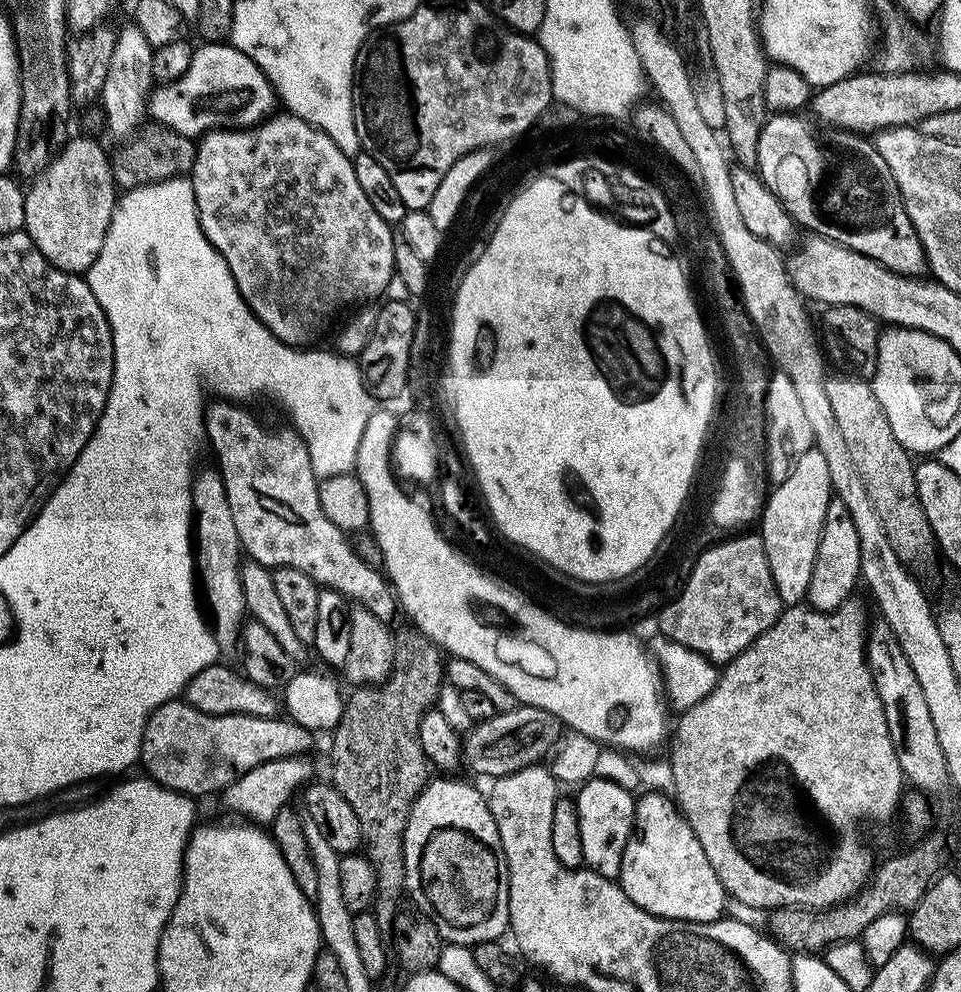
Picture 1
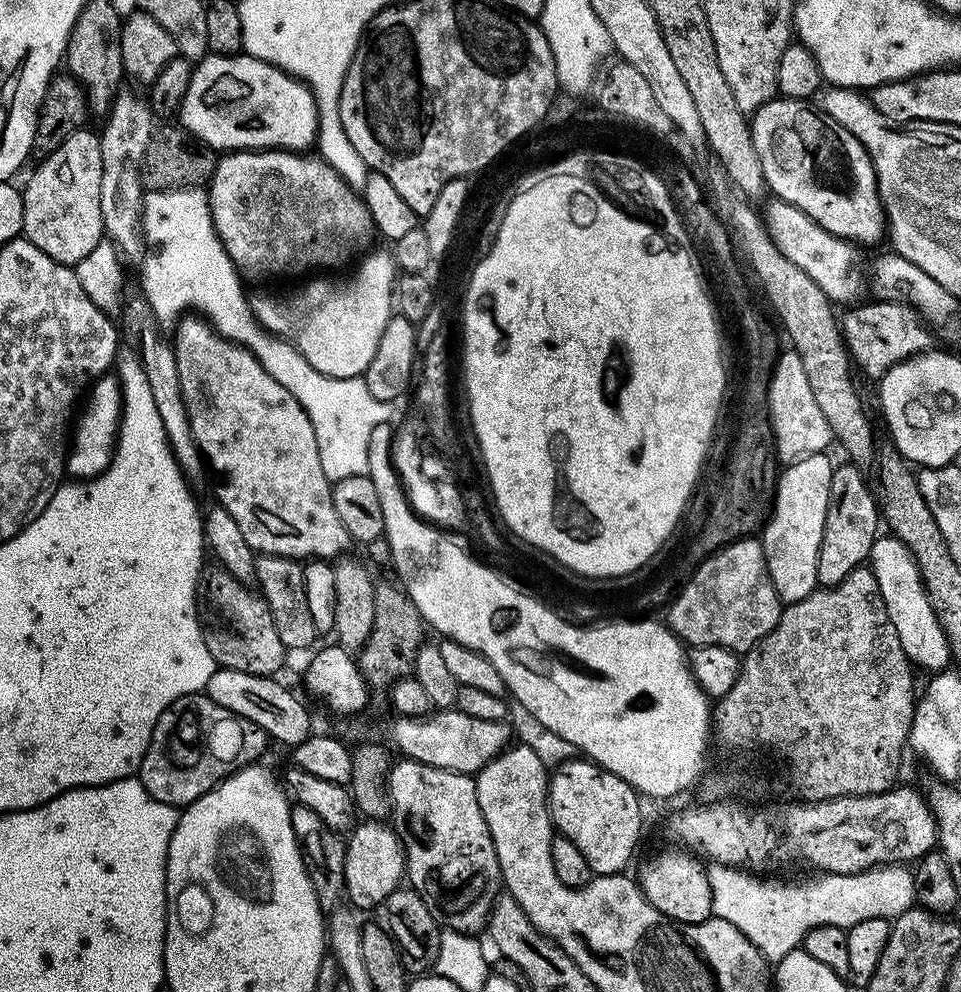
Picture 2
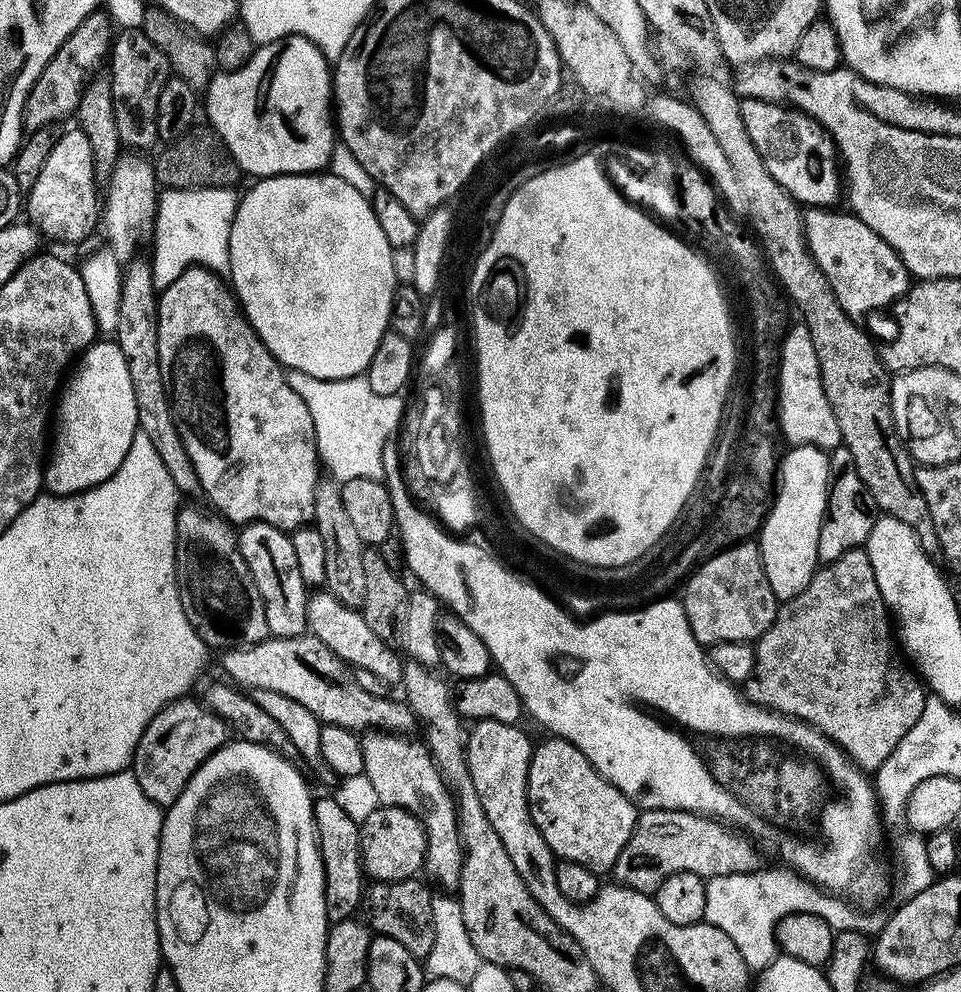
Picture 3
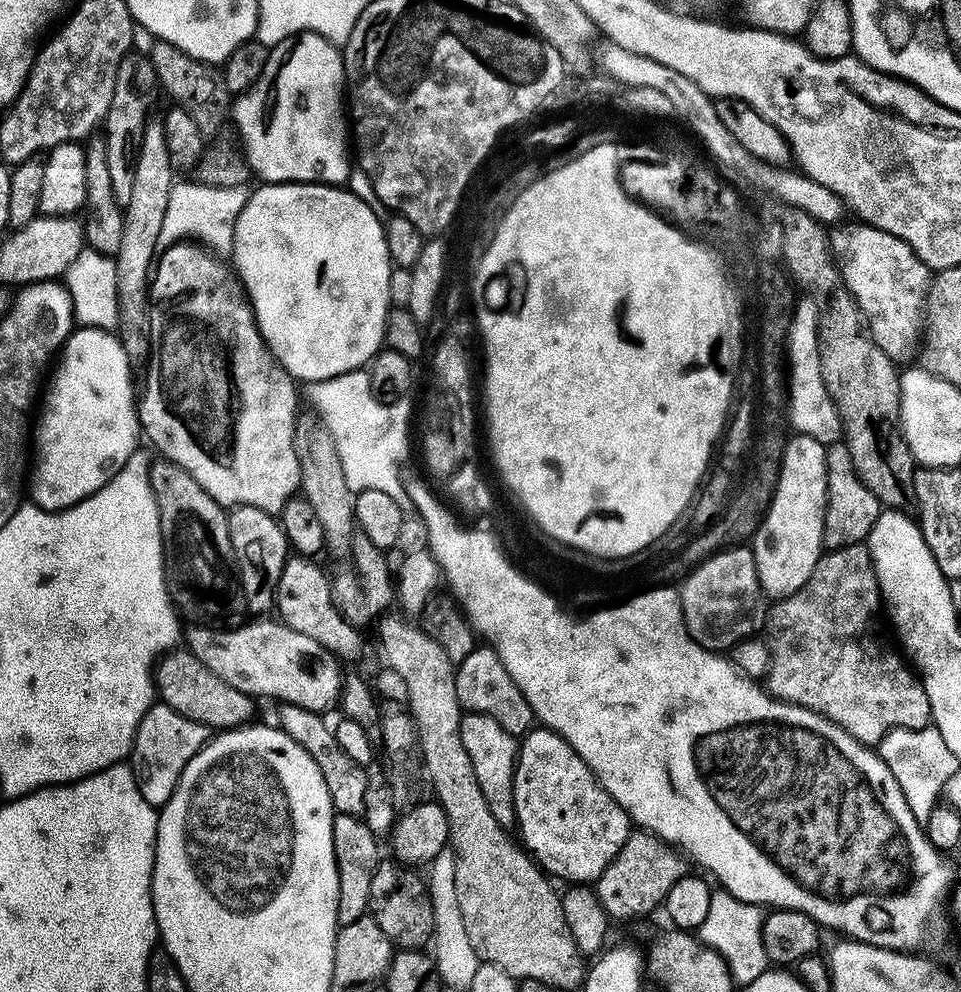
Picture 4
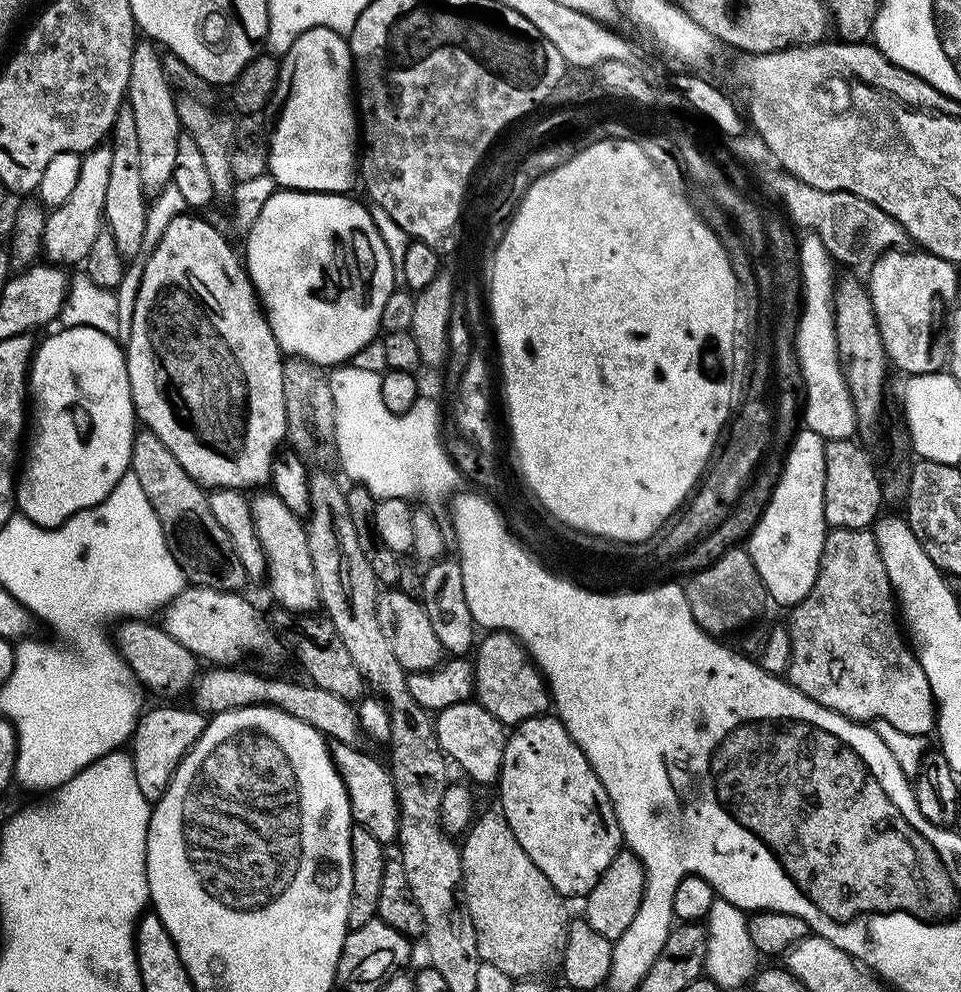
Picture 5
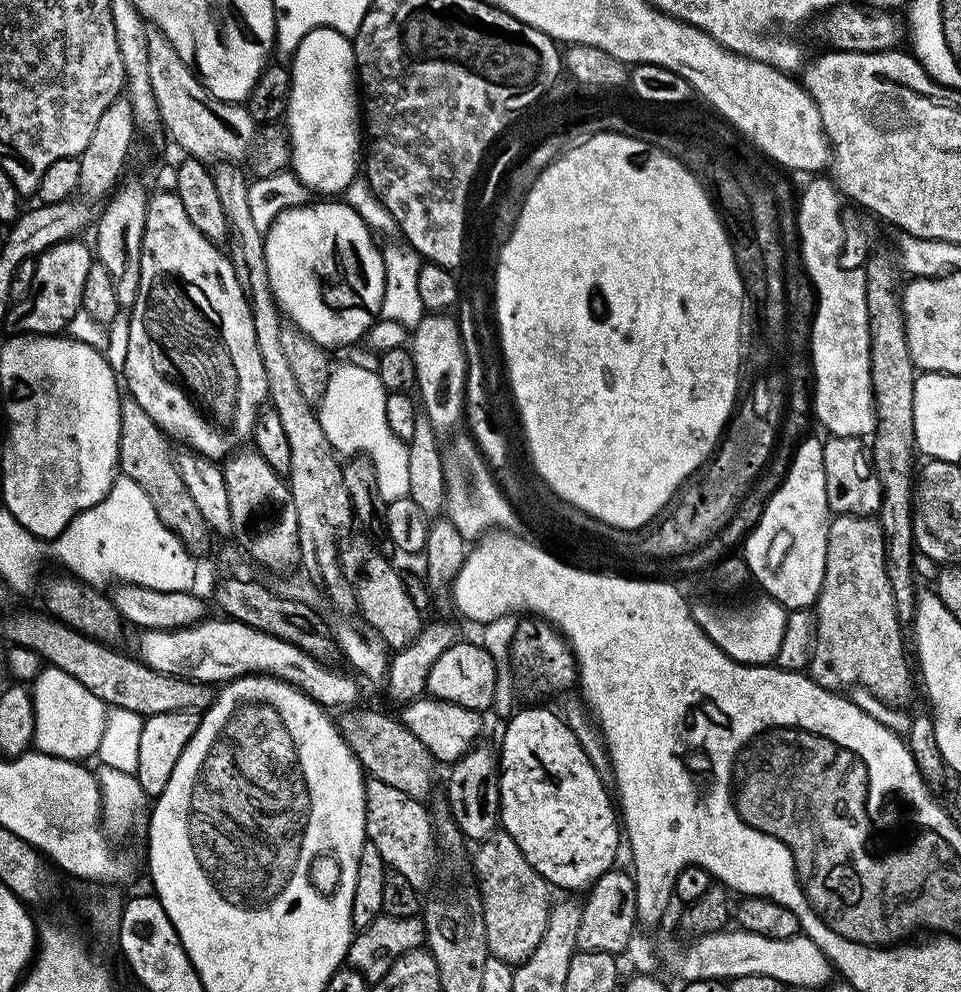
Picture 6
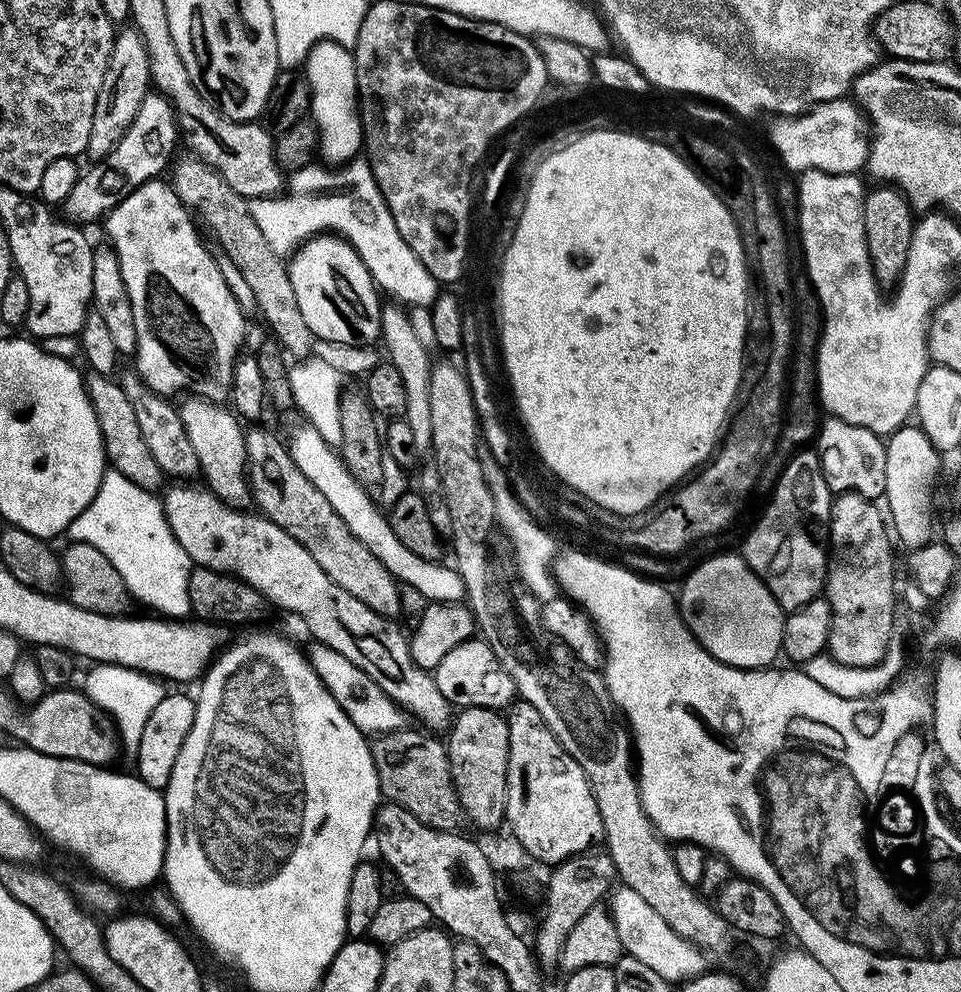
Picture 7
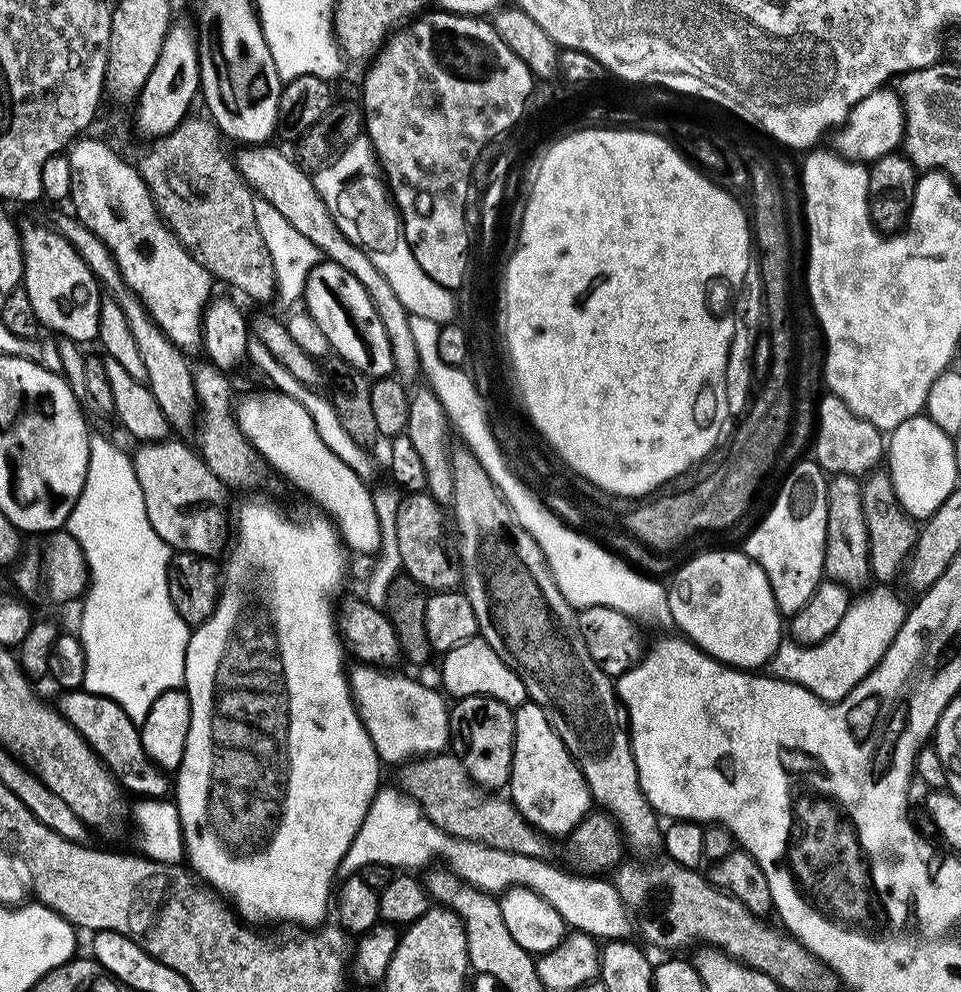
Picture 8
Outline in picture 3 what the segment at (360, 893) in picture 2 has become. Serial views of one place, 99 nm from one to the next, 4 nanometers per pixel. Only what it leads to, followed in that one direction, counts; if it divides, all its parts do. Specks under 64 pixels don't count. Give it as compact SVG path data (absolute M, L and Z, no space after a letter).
M379 806L360 826L360 861L365 877L381 884L413 879L424 867L428 836L420 819L404 808Z

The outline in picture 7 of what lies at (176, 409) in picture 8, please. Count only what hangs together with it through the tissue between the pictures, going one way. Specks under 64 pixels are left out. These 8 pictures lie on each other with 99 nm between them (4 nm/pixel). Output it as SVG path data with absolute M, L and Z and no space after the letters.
M195 394L181 400L184 401L179 401L178 407L182 426L186 426L186 434L190 434L190 442L194 445L194 454L198 454L200 472L205 480L203 483L224 504L245 507L245 503L250 500L250 486L247 482L248 451L245 448L246 434L240 428L239 417L225 405Z

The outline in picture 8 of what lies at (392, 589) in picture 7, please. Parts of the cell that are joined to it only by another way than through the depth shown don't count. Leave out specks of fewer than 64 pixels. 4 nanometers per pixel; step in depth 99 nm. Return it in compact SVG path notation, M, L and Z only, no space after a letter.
M208 362L193 371L196 399L204 424L204 430L199 432L196 443L198 454L225 486L234 484L238 488L256 488L264 476L266 464L251 442L240 433L234 415L232 388L224 376L227 375L221 369Z

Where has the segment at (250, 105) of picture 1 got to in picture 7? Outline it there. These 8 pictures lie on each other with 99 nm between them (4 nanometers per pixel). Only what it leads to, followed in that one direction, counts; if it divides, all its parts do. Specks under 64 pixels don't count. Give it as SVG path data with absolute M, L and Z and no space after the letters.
M320 40L318 43L311 48L308 52L308 57L304 63L304 77L308 82L308 87L311 90L311 102L309 104L309 111L313 123L317 127L318 137L318 152L322 157L324 156L327 163L339 166L343 163L348 163L349 160L355 159L363 149L363 128L361 126L361 120L358 113L358 101L357 101L357 72L356 72L356 61L355 55L343 44L333 42L333 40Z

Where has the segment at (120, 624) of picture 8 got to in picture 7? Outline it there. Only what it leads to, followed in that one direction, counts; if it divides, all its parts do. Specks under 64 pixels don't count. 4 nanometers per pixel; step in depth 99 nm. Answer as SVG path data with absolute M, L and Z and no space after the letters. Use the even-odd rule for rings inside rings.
M111 470L105 471L98 494L90 502L90 506L68 528L67 535L73 541L94 546L118 570L125 585L140 584L140 588L148 596L153 596L160 604L168 604L173 600L176 604L187 605L188 577L190 561L186 550L175 540L167 518L164 516L163 503L153 493L134 486L130 478ZM96 664L86 676L86 684L82 690L92 704L98 705L113 719L113 725L121 747L128 755L134 756L141 742L143 727L150 714L166 695L165 685L147 673L132 668L124 668L117 664Z

